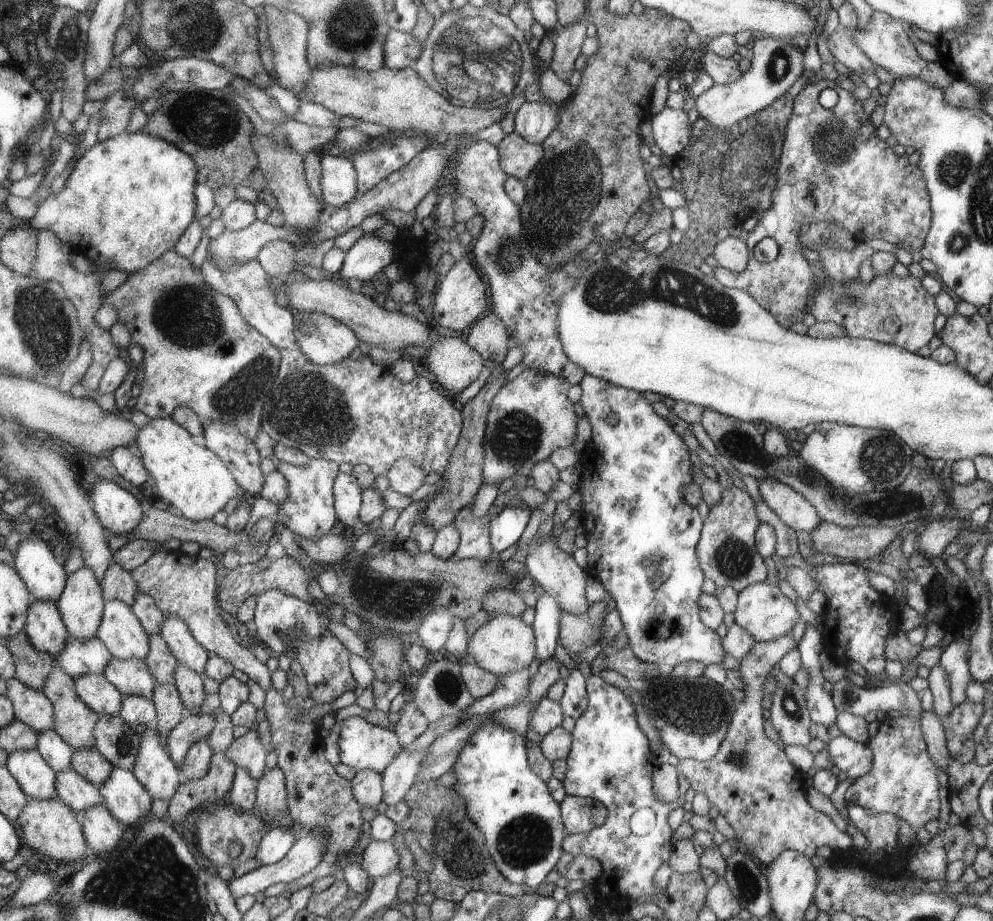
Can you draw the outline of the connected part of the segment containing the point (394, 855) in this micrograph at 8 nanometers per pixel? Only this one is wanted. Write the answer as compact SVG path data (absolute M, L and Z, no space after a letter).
M373 840L363 852L363 867L368 876L388 876L399 866L401 856L395 845L389 841Z

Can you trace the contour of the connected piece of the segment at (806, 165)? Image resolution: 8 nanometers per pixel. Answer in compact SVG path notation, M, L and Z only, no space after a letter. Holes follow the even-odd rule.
M821 76L818 82L806 85L795 96L793 103L796 104L796 116L792 116L792 124L788 124L788 144L784 144L783 158L778 168L775 203L758 218L753 230L744 235L746 246L751 251L763 238L774 239L778 244L778 255L773 261L766 263L752 259L746 270L734 273L734 276L724 276L722 272L726 270L720 268L713 271L720 284L726 288L751 293L765 309L775 315L779 324L788 328L802 322L804 315L810 311L810 303L814 302L813 296L821 283L819 270L810 265L803 253L804 246L800 243L802 225L826 221L831 228L839 225L849 231L858 243L862 240L866 242L882 239L910 253L920 252L924 248L926 235L934 225L934 213L924 174L916 164L908 162L907 155L894 154L894 150L884 140L880 140L880 132L866 114L862 100L858 100L854 94L842 89L834 81ZM825 88L836 90L839 96L838 103L831 109L825 109L818 101L820 92Z

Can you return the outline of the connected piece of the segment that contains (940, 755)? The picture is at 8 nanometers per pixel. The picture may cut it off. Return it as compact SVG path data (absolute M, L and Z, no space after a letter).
M934 710L923 711L922 716L920 716L920 722L924 742L926 742L927 751L932 757L934 764L940 770L947 772L947 767L953 758L948 754L943 723L934 714Z

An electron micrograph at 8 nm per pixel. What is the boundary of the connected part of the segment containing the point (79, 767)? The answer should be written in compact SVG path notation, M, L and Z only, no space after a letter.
M96 747L78 750L75 752L74 760L72 769L87 777L99 789L102 784L107 782L108 776L115 767Z

